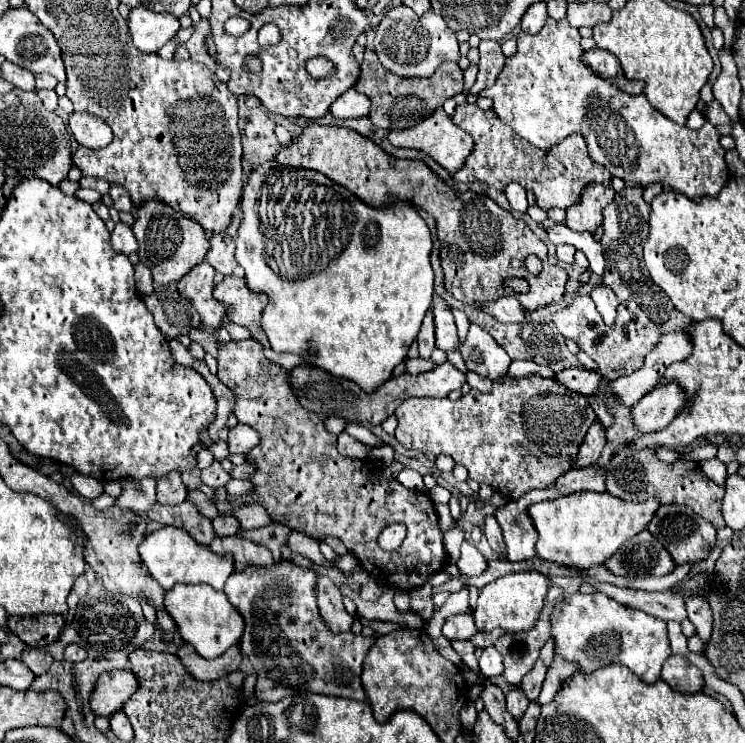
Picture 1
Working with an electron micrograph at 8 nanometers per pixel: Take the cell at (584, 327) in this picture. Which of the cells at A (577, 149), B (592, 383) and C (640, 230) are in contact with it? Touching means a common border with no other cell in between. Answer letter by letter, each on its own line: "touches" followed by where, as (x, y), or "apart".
A: apart
B: touches (601, 376)
C: touches (642, 310)

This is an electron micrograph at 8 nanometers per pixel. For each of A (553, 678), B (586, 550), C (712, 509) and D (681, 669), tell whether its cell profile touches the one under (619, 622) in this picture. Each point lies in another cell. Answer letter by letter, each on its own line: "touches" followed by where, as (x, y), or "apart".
A: touches (568, 660)
B: apart
C: apart
D: touches (662, 665)

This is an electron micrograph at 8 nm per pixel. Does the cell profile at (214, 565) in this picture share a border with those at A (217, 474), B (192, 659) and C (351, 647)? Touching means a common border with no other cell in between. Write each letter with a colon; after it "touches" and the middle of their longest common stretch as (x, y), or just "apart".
A: apart
B: apart
C: touches (227, 579)

